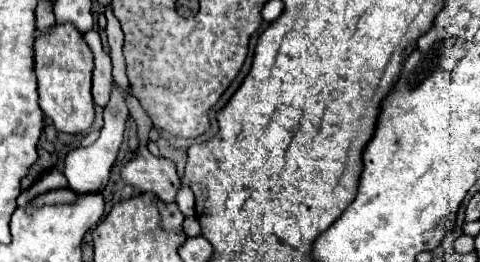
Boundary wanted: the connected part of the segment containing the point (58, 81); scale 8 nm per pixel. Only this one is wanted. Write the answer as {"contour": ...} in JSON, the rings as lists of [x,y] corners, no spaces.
{"contour":[[[70,24],[54,26],[48,34],[36,38],[34,44],[34,72],[38,78],[38,94],[42,112],[52,118],[56,132],[80,134],[94,122],[94,100],[90,92],[92,82],[92,52],[80,32],[74,32]]]}

